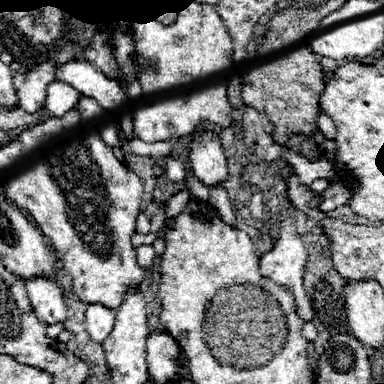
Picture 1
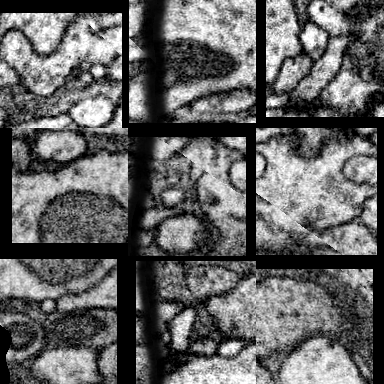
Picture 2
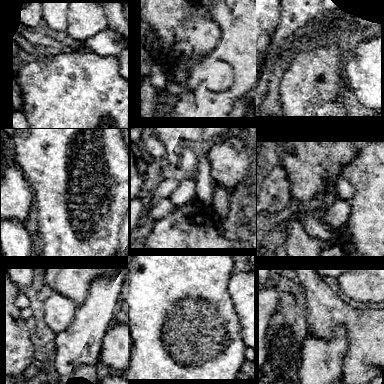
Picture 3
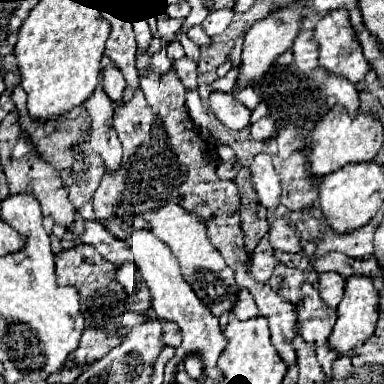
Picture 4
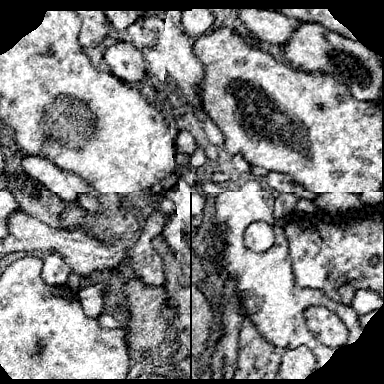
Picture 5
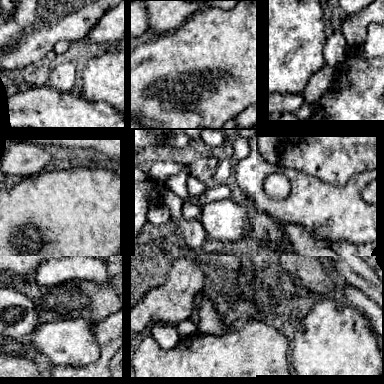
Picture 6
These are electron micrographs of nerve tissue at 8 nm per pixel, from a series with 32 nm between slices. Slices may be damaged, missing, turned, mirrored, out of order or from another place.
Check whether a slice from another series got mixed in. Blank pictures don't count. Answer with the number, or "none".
4

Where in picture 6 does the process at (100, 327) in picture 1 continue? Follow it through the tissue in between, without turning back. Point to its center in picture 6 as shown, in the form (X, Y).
(62, 79)

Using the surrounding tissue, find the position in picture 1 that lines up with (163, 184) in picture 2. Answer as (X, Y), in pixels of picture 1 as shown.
(162, 180)

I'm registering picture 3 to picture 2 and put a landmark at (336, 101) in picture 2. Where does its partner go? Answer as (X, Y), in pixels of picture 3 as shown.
(173, 20)

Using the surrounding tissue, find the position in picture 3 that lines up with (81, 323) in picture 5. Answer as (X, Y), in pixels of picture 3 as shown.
(361, 209)

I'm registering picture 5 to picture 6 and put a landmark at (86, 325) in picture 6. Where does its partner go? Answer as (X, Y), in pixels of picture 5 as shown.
(18, 211)

